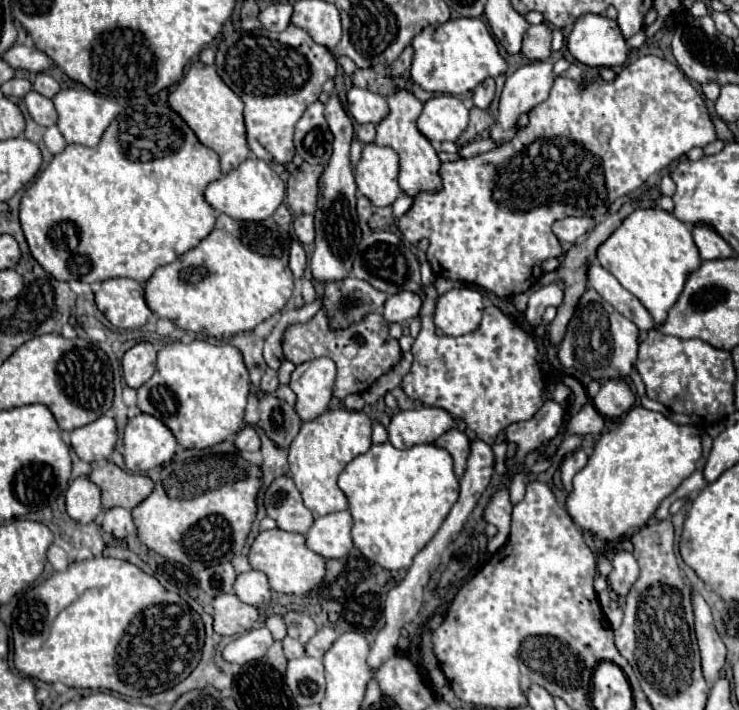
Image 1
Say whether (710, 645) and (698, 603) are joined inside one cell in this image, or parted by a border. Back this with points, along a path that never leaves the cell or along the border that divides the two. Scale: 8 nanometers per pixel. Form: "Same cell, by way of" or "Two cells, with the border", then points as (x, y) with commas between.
Same cell, by way of (698, 624)

